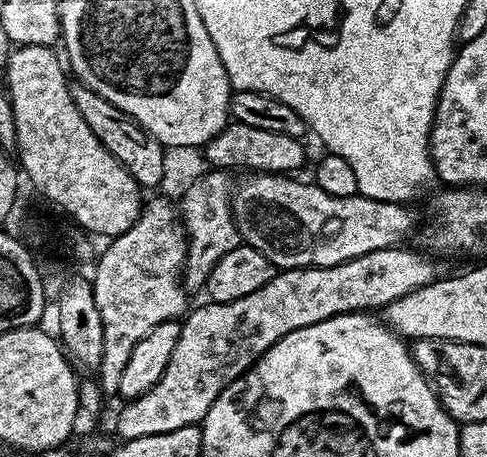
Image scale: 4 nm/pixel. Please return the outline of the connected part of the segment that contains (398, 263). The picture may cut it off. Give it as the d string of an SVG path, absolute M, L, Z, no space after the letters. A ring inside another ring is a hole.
M388 246L382 250L372 250L363 256L355 256L334 266L307 266L300 270L277 272L271 281L263 284L263 288L251 292L251 296L243 296L243 300L209 300L206 301L206 306L197 306L194 310L192 307L184 319L179 344L175 344L175 352L171 352L171 360L161 379L147 392L143 392L143 396L126 401L125 407L118 412L116 437L124 440L139 436L159 436L163 432L175 432L175 428L198 425L204 422L205 414L211 408L211 404L215 404L221 390L240 378L283 336L340 314L380 311L399 300L399 296L407 296L407 292L415 292L436 282L439 271L436 264L428 258L430 255L405 249Z

